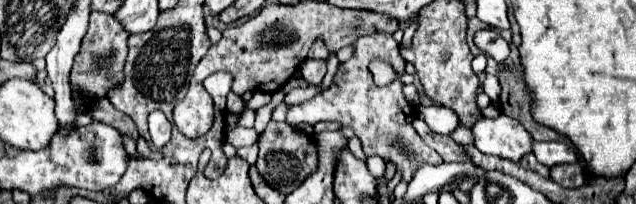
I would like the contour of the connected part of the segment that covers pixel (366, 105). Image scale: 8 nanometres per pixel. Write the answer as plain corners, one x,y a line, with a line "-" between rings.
375,32
371,36
361,36
359,40
353,42
353,56
339,64
333,84
317,94
315,98
289,106
287,108
287,124
297,126
297,124
317,124
317,122
339,122
341,126
351,126
355,130
355,136
363,144
365,154
377,154
383,160
391,160
397,170
403,170
403,182
409,182
417,170
417,166
431,164
437,166
441,164
441,156
437,156
435,150
427,148
423,140
419,140
419,134
411,128
411,122
415,118
413,106
405,100
401,88
403,84
395,80
393,84
387,86
377,86
373,82
373,76
369,72
369,62
371,58
381,58
389,62
397,74
405,72
405,60
399,54
399,44
393,40
391,34
387,32

